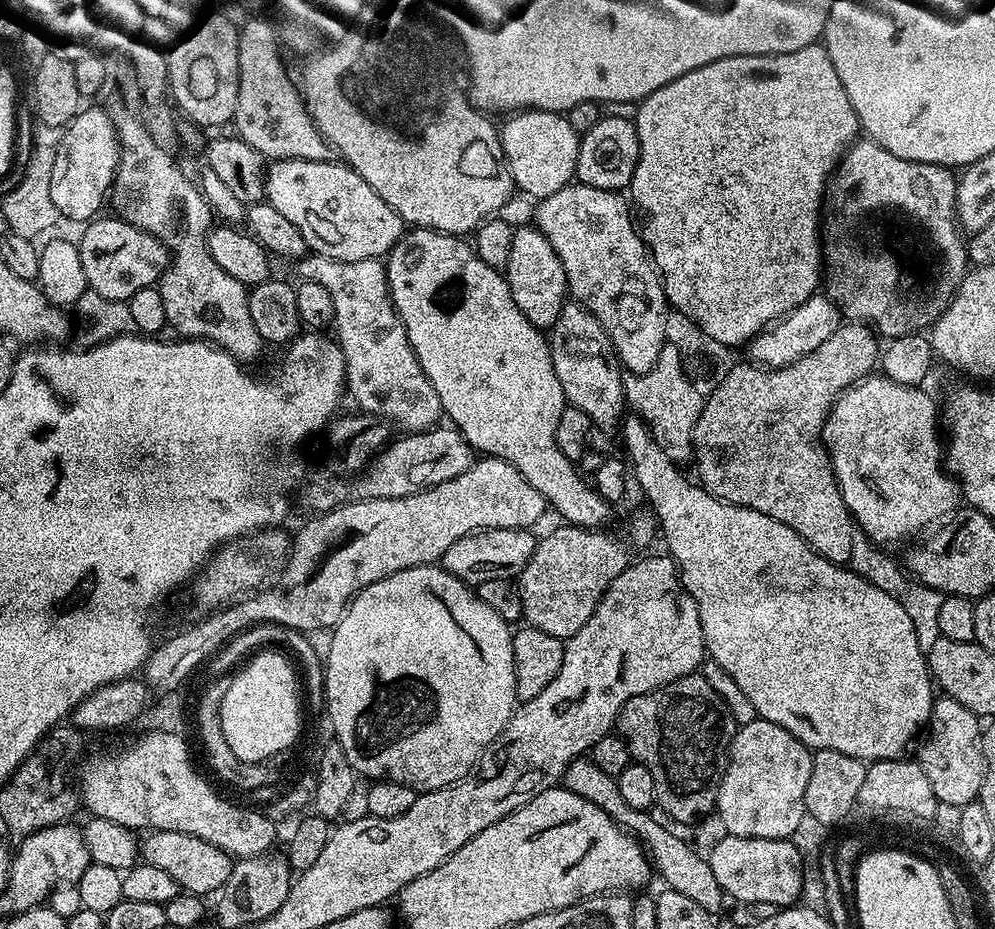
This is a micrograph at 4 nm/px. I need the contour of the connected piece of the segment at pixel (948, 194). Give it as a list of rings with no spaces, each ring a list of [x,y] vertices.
[[[867,138],[857,139],[856,143],[849,148],[830,180],[832,217],[829,220],[827,217],[826,239],[822,244],[822,292],[828,299],[835,302],[837,310],[845,321],[859,322],[871,328],[880,338],[914,336],[931,329],[937,318],[952,305],[958,286],[970,271],[968,246],[956,223],[956,181],[957,177],[953,169],[945,168],[942,164],[910,162],[906,158],[898,158],[898,154],[890,154],[890,150]]]

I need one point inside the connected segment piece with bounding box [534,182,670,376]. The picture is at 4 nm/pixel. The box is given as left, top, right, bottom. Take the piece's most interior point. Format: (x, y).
(609, 270)

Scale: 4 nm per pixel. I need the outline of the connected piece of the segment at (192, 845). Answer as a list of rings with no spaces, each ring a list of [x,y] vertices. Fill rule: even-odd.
[[[149,831],[145,836],[148,837],[143,837],[142,840],[143,863],[158,866],[158,870],[166,870],[166,874],[170,874],[177,889],[207,897],[208,892],[219,893],[223,889],[226,878],[230,878],[234,863],[233,857],[218,846],[202,838],[196,838],[194,834]]]

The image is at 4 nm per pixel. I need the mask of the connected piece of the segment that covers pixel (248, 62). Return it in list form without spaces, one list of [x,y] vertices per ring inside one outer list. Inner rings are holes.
[[[248,20],[239,25],[238,38],[238,102],[236,103],[235,135],[269,161],[274,160],[326,160],[330,145],[319,130],[316,121],[308,112],[301,89],[292,81],[284,60],[280,57],[280,44],[276,32],[268,20]]]

